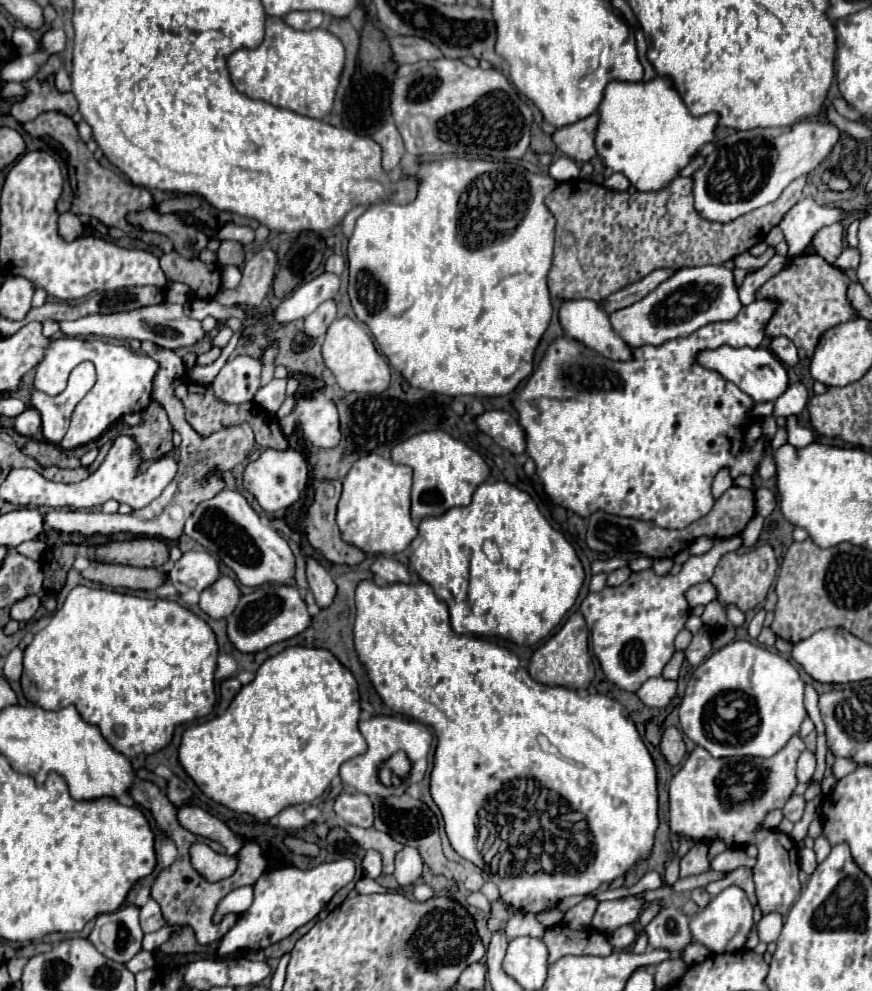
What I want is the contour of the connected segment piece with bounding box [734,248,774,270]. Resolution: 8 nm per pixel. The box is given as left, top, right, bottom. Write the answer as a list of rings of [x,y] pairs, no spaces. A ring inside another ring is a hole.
[[[768,248],[762,256],[752,256],[750,252],[744,252],[744,254],[740,254],[740,256],[734,258],[734,264],[736,264],[736,268],[744,268],[744,270],[760,268],[760,266],[764,266],[772,256],[774,256],[774,248]]]

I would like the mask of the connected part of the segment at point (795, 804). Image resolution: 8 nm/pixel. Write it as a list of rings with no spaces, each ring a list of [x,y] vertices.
[[[794,794],[794,796],[786,802],[786,806],[782,808],[782,812],[784,812],[784,816],[786,816],[790,822],[798,822],[798,820],[802,818],[804,804],[806,804],[804,796],[802,796],[802,794]]]

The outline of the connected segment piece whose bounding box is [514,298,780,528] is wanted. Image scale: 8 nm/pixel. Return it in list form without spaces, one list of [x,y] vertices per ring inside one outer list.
[[[778,298],[754,300],[742,306],[740,314],[730,322],[702,326],[702,330],[696,330],[690,338],[674,338],[674,342],[664,342],[662,346],[632,350],[634,360],[630,362],[612,362],[566,336],[554,340],[514,400],[520,426],[526,432],[526,452],[534,460],[536,474],[550,500],[582,518],[602,510],[614,516],[652,520],[662,528],[686,528],[706,516],[714,504],[710,486],[716,472],[722,466],[730,466],[732,478],[738,474],[754,474],[762,460],[764,442],[776,432],[776,420],[766,418],[764,436],[752,448],[746,448],[744,432],[752,422],[746,410],[754,400],[718,372],[696,364],[694,356],[704,348],[718,348],[722,344],[760,346],[766,336],[766,324],[778,306]]]

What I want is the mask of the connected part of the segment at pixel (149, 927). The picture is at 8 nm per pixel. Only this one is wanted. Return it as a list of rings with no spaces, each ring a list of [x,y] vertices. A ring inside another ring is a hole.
[[[152,898],[140,908],[139,918],[140,924],[142,924],[142,930],[146,934],[148,932],[156,932],[156,930],[160,930],[166,924],[166,920],[164,920],[164,916],[160,912],[158,902],[154,902]]]

